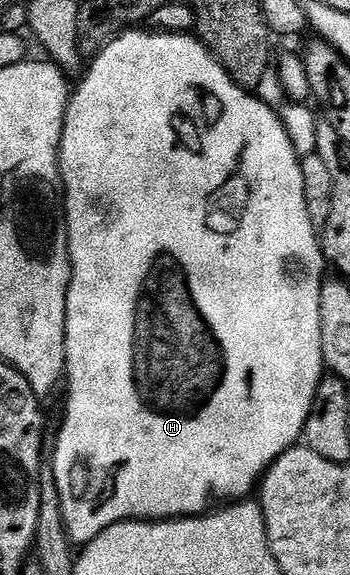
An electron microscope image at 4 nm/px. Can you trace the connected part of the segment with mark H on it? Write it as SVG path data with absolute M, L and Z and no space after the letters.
M127 30L127 31L125 31L125 32L123 32L123 33L121 33L121 34L119 34L119 35L117 35L117 36L115 36L115 37L113 37L113 39L111 39L111 40L110 40L110 41L109 41L109 43L107 43L107 45L106 45L106 47L105 47L105 48L103 48L103 49L101 49L101 51L99 51L99 52L98 52L98 53L97 53L97 55L95 55L95 56L94 56L94 57L93 57L93 60L94 60L94 65L92 65L92 66L91 66L91 68L90 68L90 69L88 69L88 70L87 70L87 72L86 72L86 77L84 77L84 78L83 78L83 80L82 80L82 81L80 81L80 82L79 82L79 84L78 84L78 89L77 89L77 88L76 88L76 87L75 87L75 88L74 88L74 89L73 89L73 92L72 92L72 95L71 95L71 97L70 97L70 103L69 103L69 104L67 104L67 106L66 106L66 117L65 117L65 118L64 118L64 126L63 126L63 127L62 127L62 145L61 145L61 146L60 146L60 150L59 150L59 151L58 151L58 163L59 163L59 165L60 165L60 167L61 167L61 170L62 170L62 187L63 187L63 189L64 189L64 203L65 203L65 206L66 206L66 233L67 233L67 234L68 234L68 242L69 242L69 243L70 243L70 263L71 263L71 265L70 265L70 289L69 289L69 290L68 290L68 298L67 298L67 299L66 299L66 375L65 375L65 377L64 377L64 380L65 380L65 383L66 383L66 384L67 384L67 385L68 385L68 384L69 384L69 383L70 383L70 397L68 397L68 398L67 398L67 400L66 400L66 417L64 417L64 418L63 418L63 420L62 420L62 429L60 429L60 430L59 430L59 432L58 432L58 441L56 441L56 442L55 442L55 444L54 444L54 465L52 465L52 471L53 471L53 473L54 473L54 484L55 484L55 486L57 486L57 488L58 488L58 493L59 493L59 494L60 494L60 506L61 506L61 507L62 507L62 513L63 513L63 514L64 514L64 522L65 522L65 523L66 523L66 532L67 532L67 534L69 534L69 536L70 536L70 539L71 539L71 541L73 541L73 543L74 543L74 544L75 544L75 545L78 545L78 546L85 546L85 545L87 545L87 544L89 544L89 543L90 543L90 541L92 541L92 540L94 540L94 539L96 539L96 537L97 537L97 536L98 536L98 535L100 535L100 533L101 533L101 532L103 532L103 531L104 531L104 529L106 529L106 528L110 528L110 527L111 527L111 526L113 526L113 525L114 525L114 524L123 524L123 523L124 523L124 521L126 521L126 520L172 520L172 519L175 519L175 518L181 518L181 517L184 517L184 516L201 516L201 515L203 515L203 513L205 513L205 512L206 512L206 511L207 511L207 509L209 509L209 508L210 508L210 507L211 507L211 504L210 504L210 499L212 499L212 498L213 498L213 496L219 496L219 498L220 498L220 499L222 499L222 500L226 500L226 501L222 501L222 502L238 502L238 501L241 501L241 500L242 500L242 499L243 499L243 498L246 498L246 497L249 497L249 496L246 496L246 495L248 495L248 494L249 494L249 492L250 492L250 491L252 491L252 490L253 490L253 488L254 488L254 491L255 491L255 489L257 489L257 488L258 488L258 487L259 487L259 484L260 484L260 481L261 481L261 479L262 479L262 477L263 477L263 476L265 476L265 474L266 474L266 472L267 472L267 471L268 471L268 469L269 469L269 468L270 468L270 467L272 467L272 466L273 466L273 464L274 464L274 463L275 463L275 462L276 462L276 461L277 461L277 460L278 460L278 459L279 459L279 458L280 458L280 457L282 457L282 455L284 455L284 454L285 454L285 453L286 453L286 451L287 451L287 450L288 450L288 449L290 449L290 448L292 448L292 447L295 447L295 445L297 445L297 444L298 444L298 443L299 443L299 441L301 441L301 440L302 440L302 439L303 439L303 436L304 436L304 433L305 433L305 431L306 431L306 423L307 423L307 422L308 422L308 418L309 418L309 417L310 417L310 411L311 411L311 410L312 410L312 409L313 409L313 408L314 408L314 399L315 399L315 398L316 398L316 390L317 390L317 389L318 389L318 387L319 387L319 386L320 386L320 382L321 382L321 381L322 381L322 377L323 377L323 375L324 375L324 361L323 361L323 359L322 359L322 331L321 331L321 330L320 330L320 290L321 290L321 289L322 289L322 281L323 281L323 279L324 279L324 273L322 273L322 268L323 268L323 269L324 269L324 257L323 257L323 254L322 254L322 241L321 241L321 239L320 239L320 232L319 232L319 229L318 229L318 228L317 228L317 227L316 227L316 225L314 225L314 223L313 223L313 222L312 222L312 218L311 218L311 217L310 217L310 215L309 215L309 214L308 214L308 202L307 202L307 201L306 201L306 199L305 199L305 198L304 198L304 174L303 174L303 173L302 173L302 162L301 162L301 159L300 159L300 157L299 157L299 155L298 155L298 152L297 152L297 151L296 151L296 150L295 150L295 148L294 148L294 146L293 146L293 144L292 144L292 138L290 138L290 137L289 137L289 136L288 136L288 130L284 130L284 122L280 122L280 118L279 118L279 117L278 117L278 114L277 114L277 112L273 112L273 111L272 111L272 109L270 109L270 107L268 107L268 106L267 106L267 105L266 105L266 104L265 104L265 103L264 103L264 102L263 102L263 100L261 100L261 99L260 99L260 98L259 98L259 96L258 96L258 95L257 95L257 94L255 94L255 93L254 93L254 92L253 92L253 91L250 91L250 90L247 90L247 89L244 89L244 88L241 88L241 87L240 87L240 86L239 86L239 85L238 85L238 84L235 84L235 83L234 83L234 79L232 79L232 78L231 78L231 77L230 77L230 75L229 75L229 74L227 74L227 73L226 73L226 71L225 71L225 70L224 70L224 66L223 66L223 65L222 65L222 64L221 64L221 63L220 63L220 62L219 62L219 60L217 60L217 58L216 58L216 57L214 57L214 56L213 56L213 55L212 55L212 53L210 53L210 49L209 49L209 48L207 48L207 47L206 47L206 45L205 45L205 44L203 44L203 43L202 43L202 41L201 41L201 40L199 40L199 39L197 39L197 38L195 38L195 37L194 37L194 36L193 36L193 35L190 35L190 34L179 34L179 33L177 33L177 32L156 32L156 31L153 31L153 30Z

